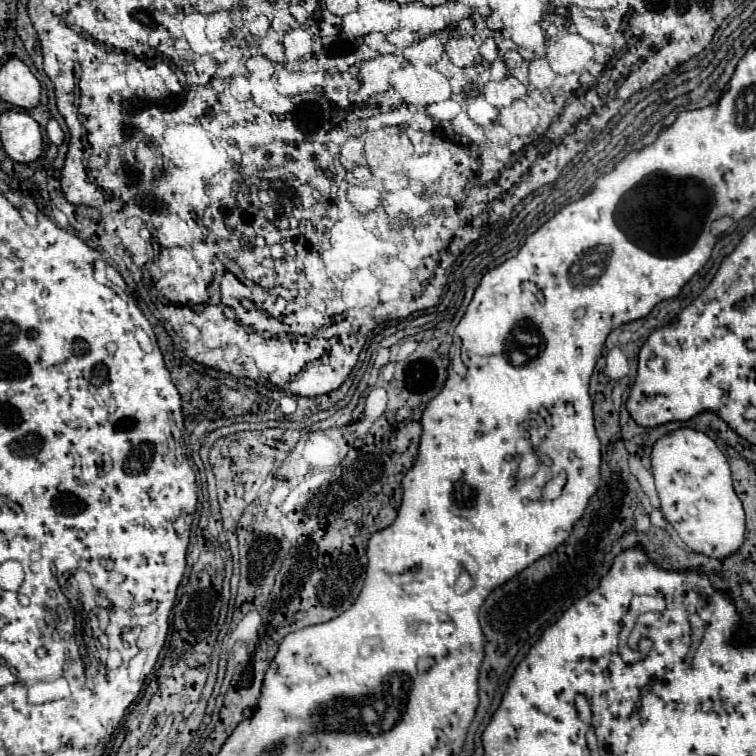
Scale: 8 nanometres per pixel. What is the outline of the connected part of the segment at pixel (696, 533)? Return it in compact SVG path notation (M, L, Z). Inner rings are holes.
M679 427L677 431L663 435L653 445L651 471L655 475L661 511L665 513L665 519L673 525L673 529L677 531L677 535L689 549L693 549L695 553L703 553L707 557L715 557L715 559L725 559L739 551L739 547L743 545L743 539L745 539L743 505L741 505L737 493L733 491L729 463L709 435L705 435L703 431L695 431L691 427Z

